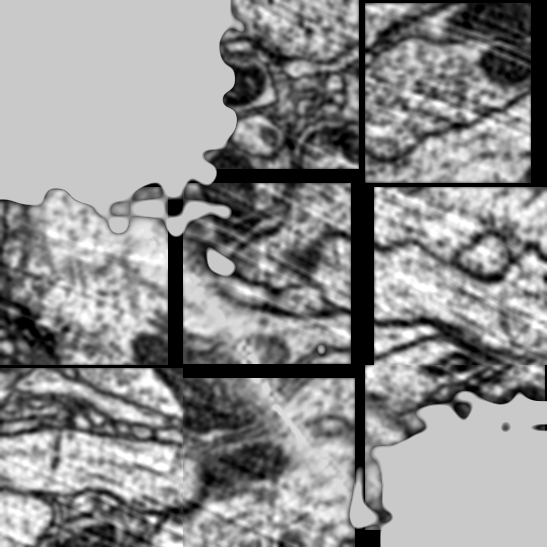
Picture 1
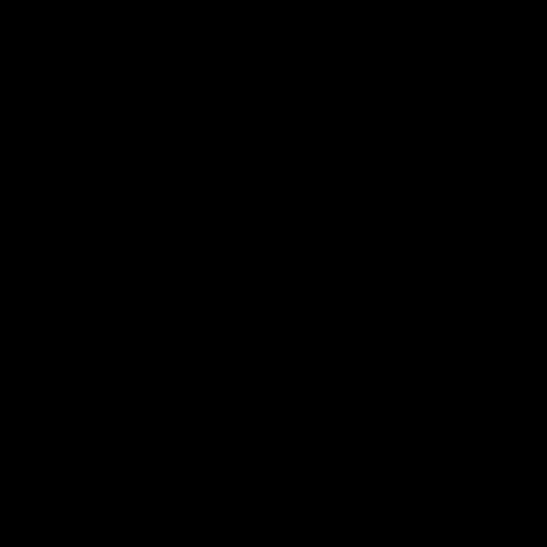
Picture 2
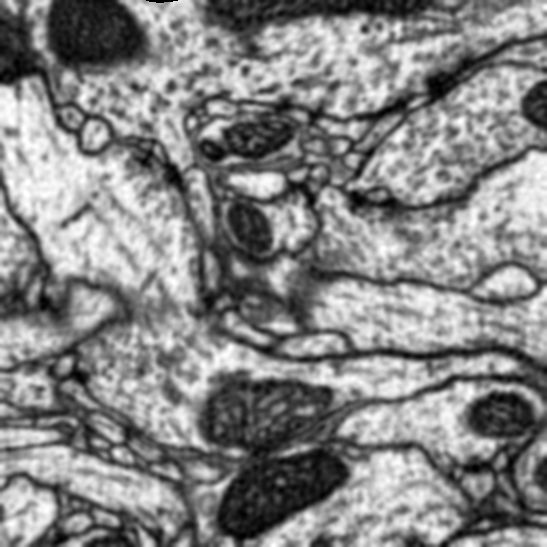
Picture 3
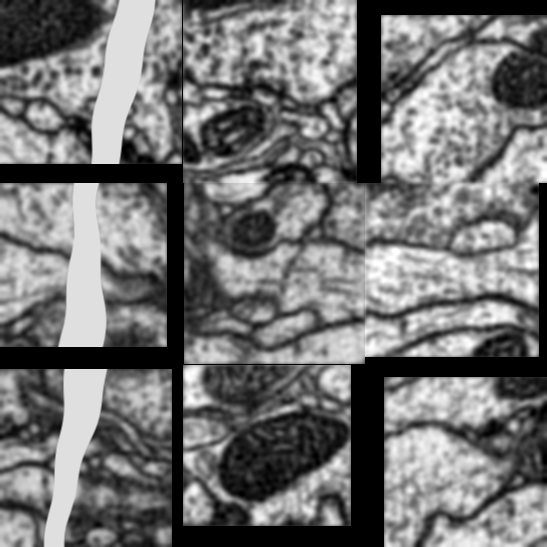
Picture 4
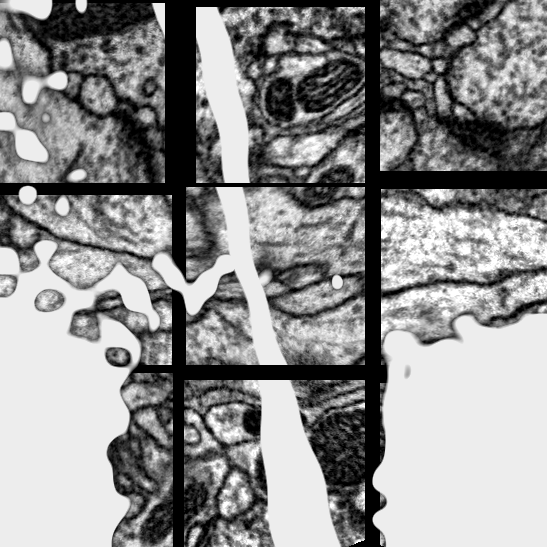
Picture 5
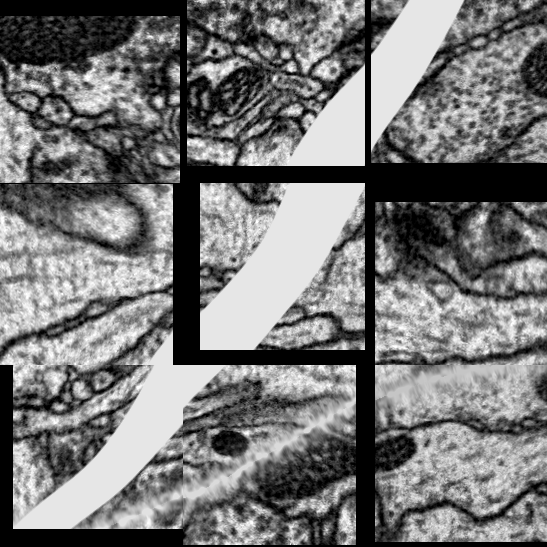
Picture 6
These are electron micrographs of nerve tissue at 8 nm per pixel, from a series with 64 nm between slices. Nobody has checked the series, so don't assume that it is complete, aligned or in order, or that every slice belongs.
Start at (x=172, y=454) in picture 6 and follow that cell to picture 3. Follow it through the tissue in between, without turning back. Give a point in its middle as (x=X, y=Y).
(x=172, y=471)

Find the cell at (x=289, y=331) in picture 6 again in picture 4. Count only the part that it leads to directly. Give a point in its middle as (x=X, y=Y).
(x=282, y=330)

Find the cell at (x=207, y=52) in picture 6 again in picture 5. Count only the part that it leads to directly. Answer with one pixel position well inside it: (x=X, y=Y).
(x=313, y=45)

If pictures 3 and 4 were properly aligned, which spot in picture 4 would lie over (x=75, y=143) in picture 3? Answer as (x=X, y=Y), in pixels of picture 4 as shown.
(x=17, y=126)

